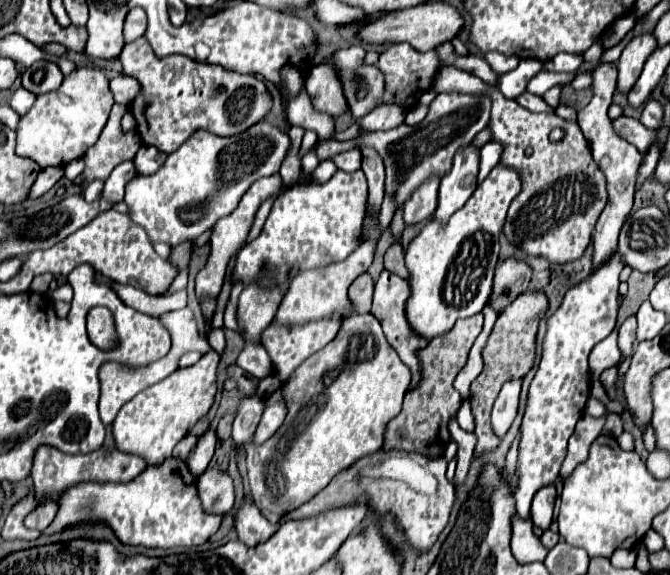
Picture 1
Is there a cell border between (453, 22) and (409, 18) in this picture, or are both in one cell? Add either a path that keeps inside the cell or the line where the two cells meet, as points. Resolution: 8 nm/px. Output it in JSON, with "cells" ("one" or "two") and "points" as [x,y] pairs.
{"cells":"one","points":[[429,18]]}

